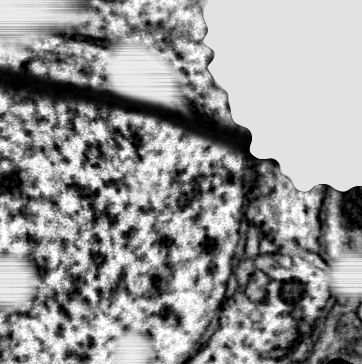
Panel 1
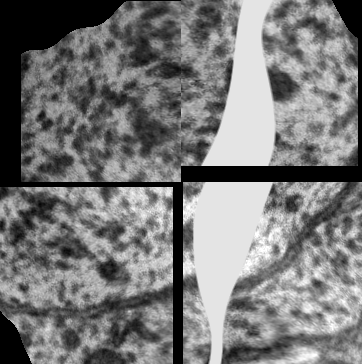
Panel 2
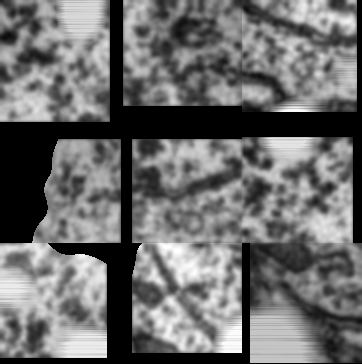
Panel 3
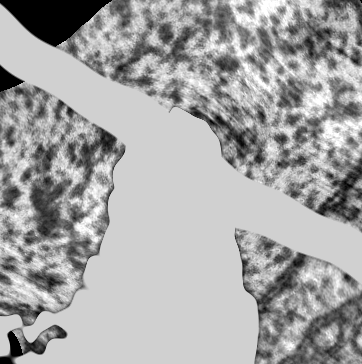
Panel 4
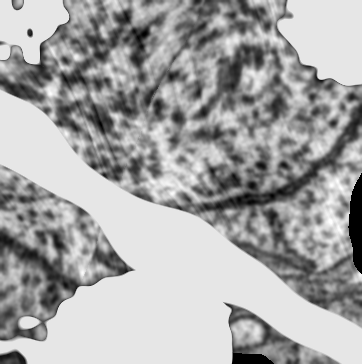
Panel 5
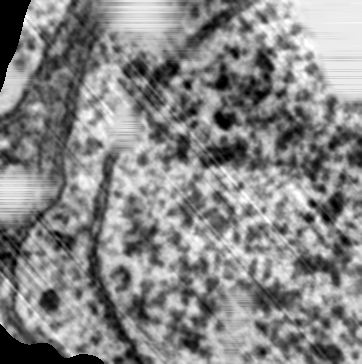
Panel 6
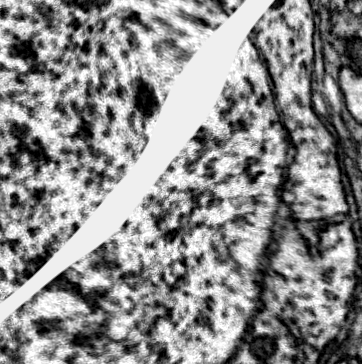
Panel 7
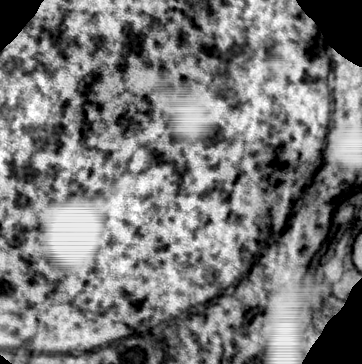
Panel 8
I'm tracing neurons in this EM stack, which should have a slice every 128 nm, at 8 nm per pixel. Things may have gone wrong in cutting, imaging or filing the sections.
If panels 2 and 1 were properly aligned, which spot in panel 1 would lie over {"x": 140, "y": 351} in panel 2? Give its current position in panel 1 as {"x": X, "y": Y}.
{"x": 295, "y": 264}

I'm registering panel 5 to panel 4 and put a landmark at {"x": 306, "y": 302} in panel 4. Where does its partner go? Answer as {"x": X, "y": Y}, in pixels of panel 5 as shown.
{"x": 230, "y": 225}

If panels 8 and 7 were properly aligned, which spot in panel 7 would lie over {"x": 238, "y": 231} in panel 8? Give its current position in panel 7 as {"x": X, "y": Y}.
{"x": 249, "y": 181}

